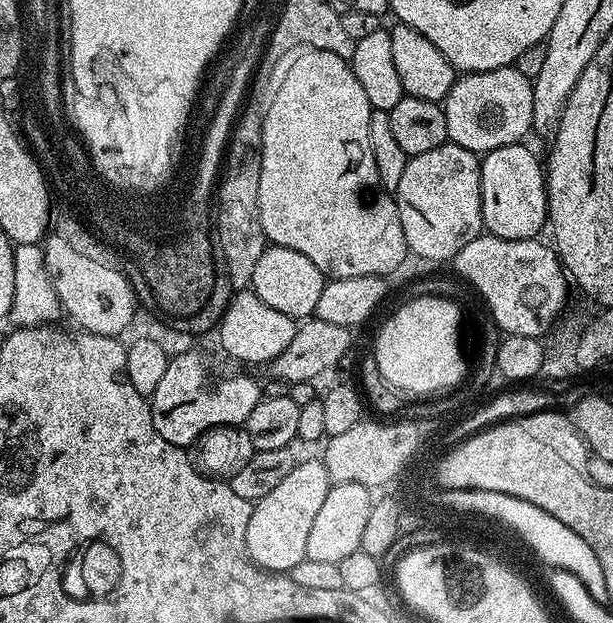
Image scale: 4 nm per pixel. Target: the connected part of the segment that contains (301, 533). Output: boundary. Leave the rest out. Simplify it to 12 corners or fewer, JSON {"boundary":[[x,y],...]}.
{"boundary":[[322,461],[254,503],[247,554],[289,572],[307,556],[309,528],[333,483]]}

